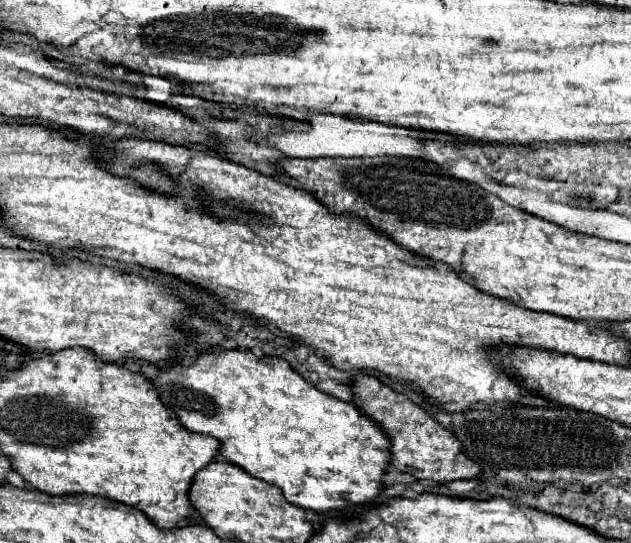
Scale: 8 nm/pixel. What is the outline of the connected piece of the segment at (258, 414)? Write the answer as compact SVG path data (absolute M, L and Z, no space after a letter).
M208 348L202 350L196 356L196 362L192 366L170 366L170 368L162 368L158 378L150 378L152 386L156 388L160 400L164 406L168 406L176 416L178 422L188 430L188 432L200 432L200 434L208 434L212 438L216 438L220 442L220 454L240 466L242 470L246 470L250 476L256 476L268 484L274 484L282 490L284 498L300 508L310 508L314 512L328 512L328 510L336 510L336 508L346 508L346 506L356 506L356 504L366 504L370 500L374 500L378 496L378 492L382 490L380 478L384 474L384 468L388 466L388 456L390 456L390 444L388 438L384 436L384 432L380 432L378 424L366 420L356 406L352 406L350 402L342 402L336 400L324 392L320 392L318 388L310 386L298 372L294 372L290 368L290 364L282 358L272 358L272 356L262 356L260 360L246 350L218 350L218 348Z

